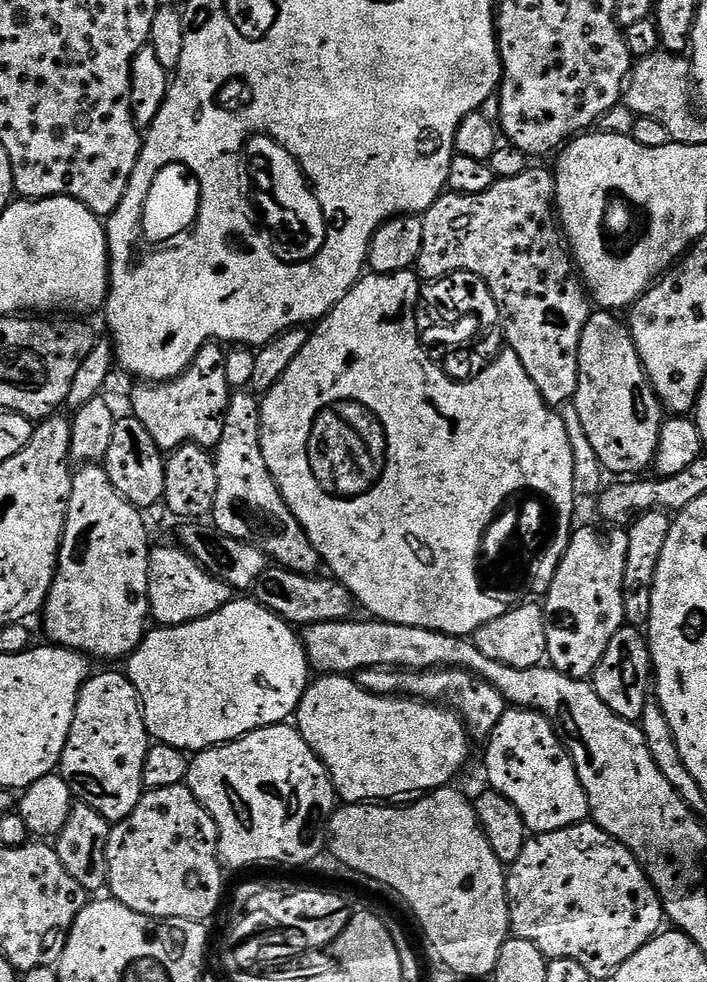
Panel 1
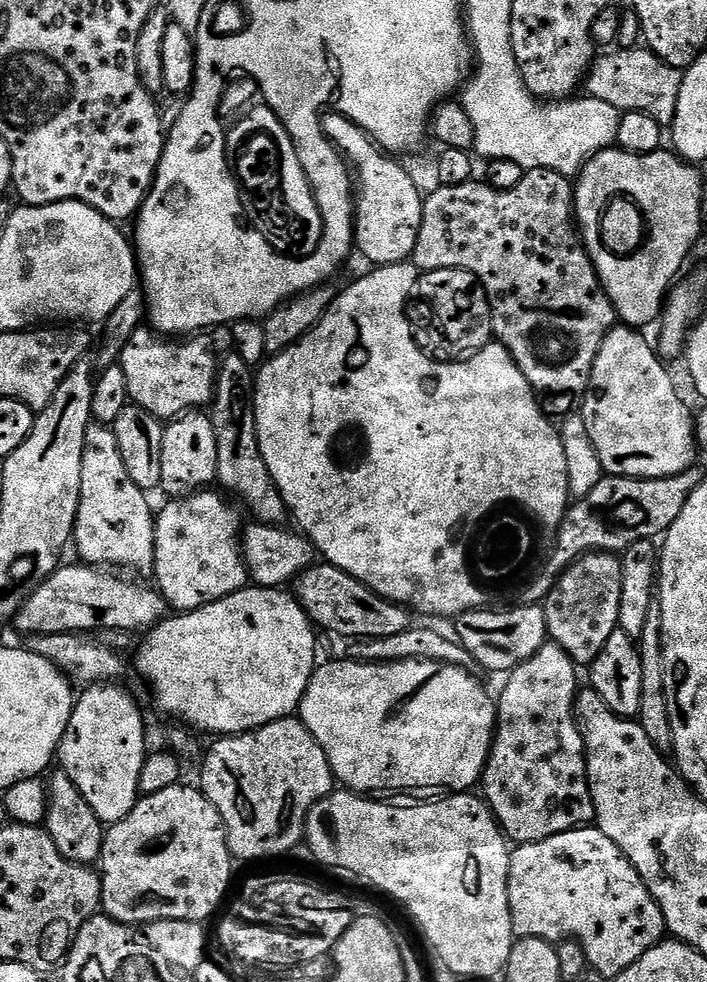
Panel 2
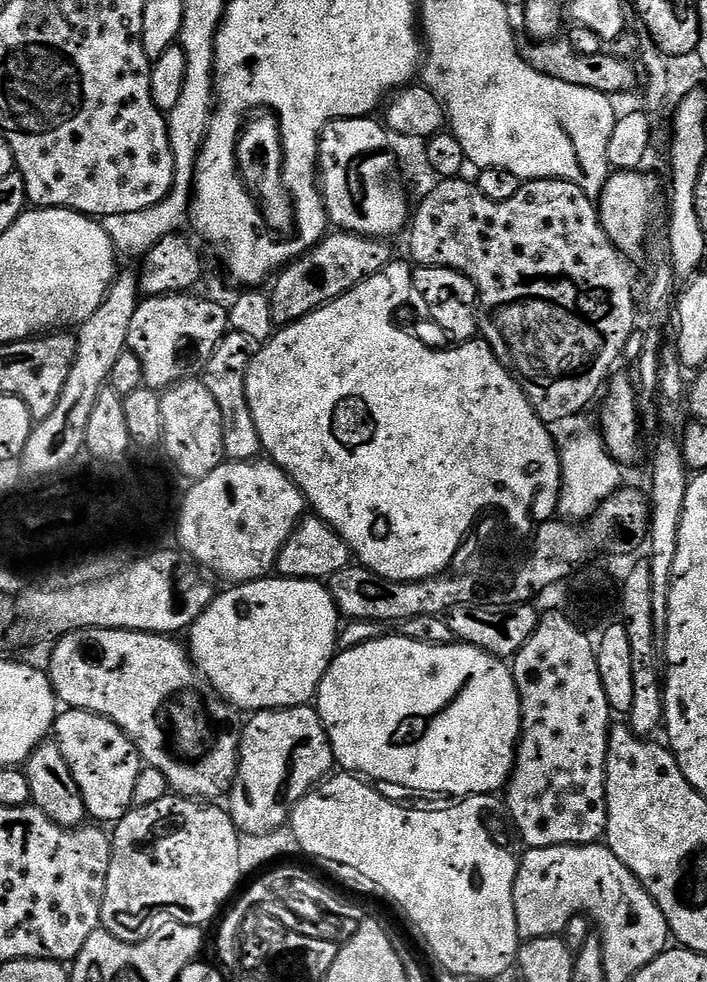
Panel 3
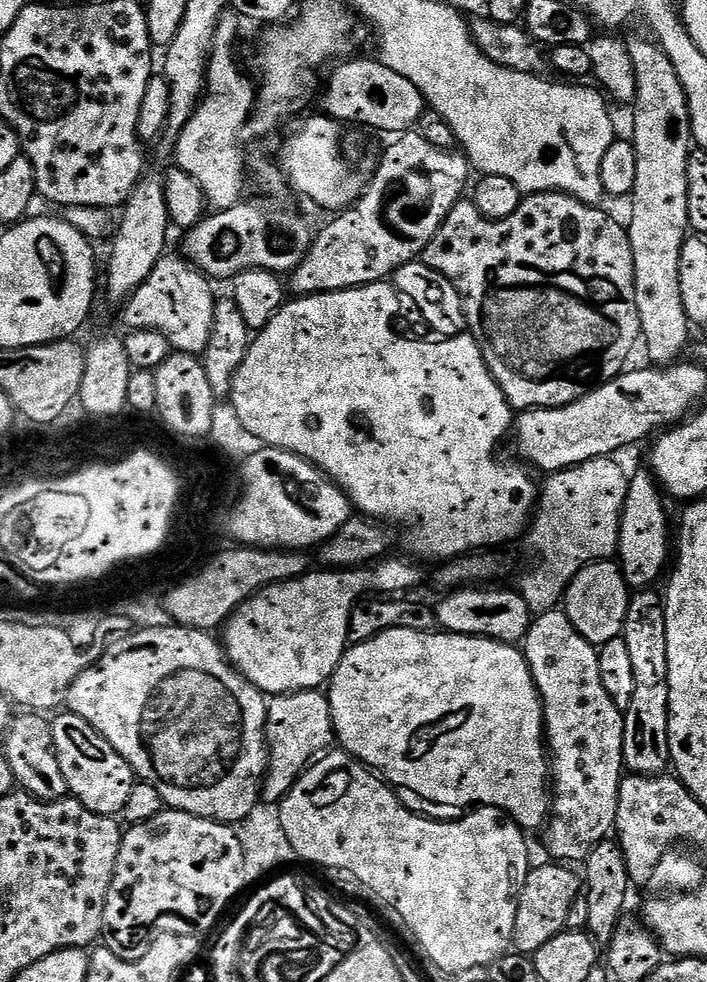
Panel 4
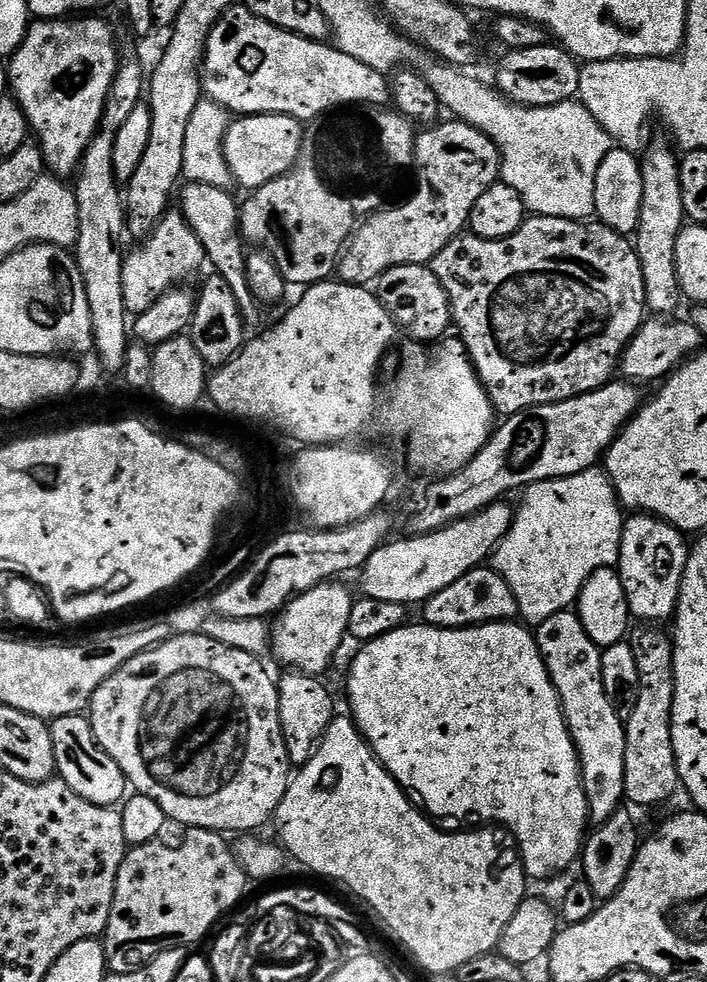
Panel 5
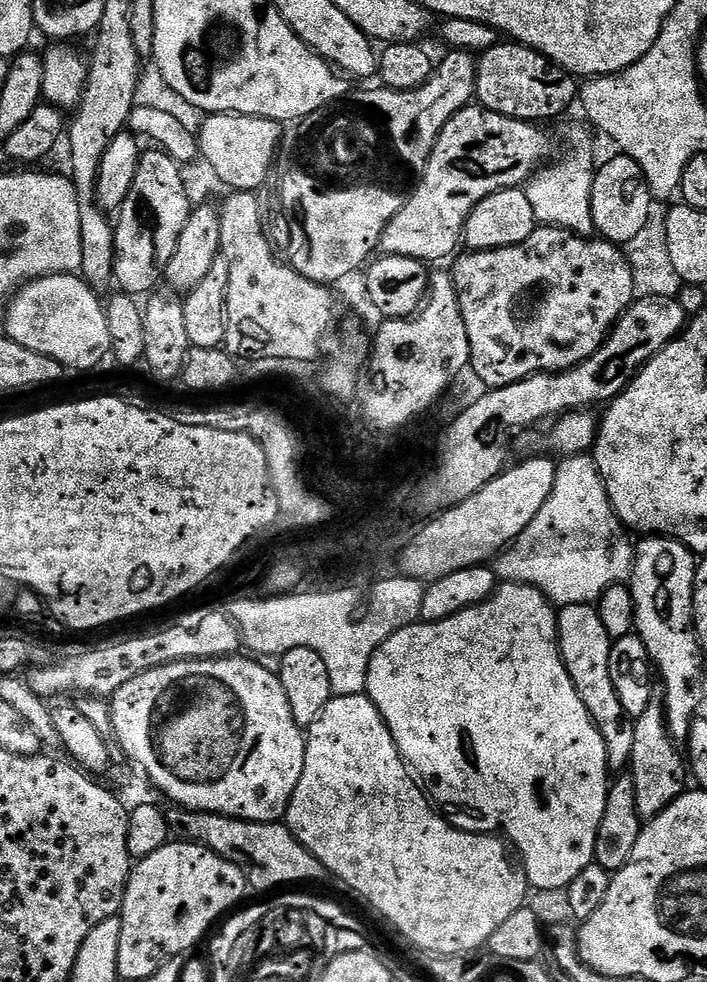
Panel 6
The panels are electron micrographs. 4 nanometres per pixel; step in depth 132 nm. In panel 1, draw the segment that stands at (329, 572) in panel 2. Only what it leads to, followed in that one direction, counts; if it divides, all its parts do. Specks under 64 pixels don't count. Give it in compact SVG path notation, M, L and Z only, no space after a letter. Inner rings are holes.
M269 566L262 574L262 578L258 578L258 582L254 582L250 592L262 606L266 606L293 626L351 620L354 616L354 612L352 612L354 601L350 590L346 590L346 586L339 580L329 578L324 574L307 576L301 572L292 572L288 568Z

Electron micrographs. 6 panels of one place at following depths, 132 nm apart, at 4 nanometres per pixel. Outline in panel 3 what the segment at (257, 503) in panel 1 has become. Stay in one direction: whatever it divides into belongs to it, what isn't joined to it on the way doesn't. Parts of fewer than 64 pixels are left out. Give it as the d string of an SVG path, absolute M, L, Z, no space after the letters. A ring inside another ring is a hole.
M229 330L214 350L210 362L202 373L206 390L210 390L214 402L218 402L218 410L222 410L224 455L229 461L255 460L262 452L258 426L254 426L254 418L246 398L246 374L253 355L254 344L248 336Z

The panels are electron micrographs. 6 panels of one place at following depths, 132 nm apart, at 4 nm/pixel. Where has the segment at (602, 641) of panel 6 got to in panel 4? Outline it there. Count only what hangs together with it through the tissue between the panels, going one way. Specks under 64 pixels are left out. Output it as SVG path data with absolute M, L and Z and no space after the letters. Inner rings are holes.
M553 610L551 612L539 613L533 619L532 625L528 628L528 633L522 641L522 651L526 662L530 666L530 674L536 683L536 689L540 695L540 701L544 707L544 735L546 737L546 747L550 753L550 772L554 777L554 811L551 813L550 819L546 825L546 833L544 844L548 847L548 852L553 861L556 862L572 862L568 860L576 860L582 862L590 854L590 850L594 850L594 846L598 846L603 840L609 839L613 835L616 826L616 815L618 814L618 790L620 782L625 775L624 766L624 714L622 709L614 706L614 702L610 698L610 694L606 694L606 686L602 686L602 674L598 674L598 652L594 645L587 641L575 628L574 623L570 622L570 618L563 610Z

